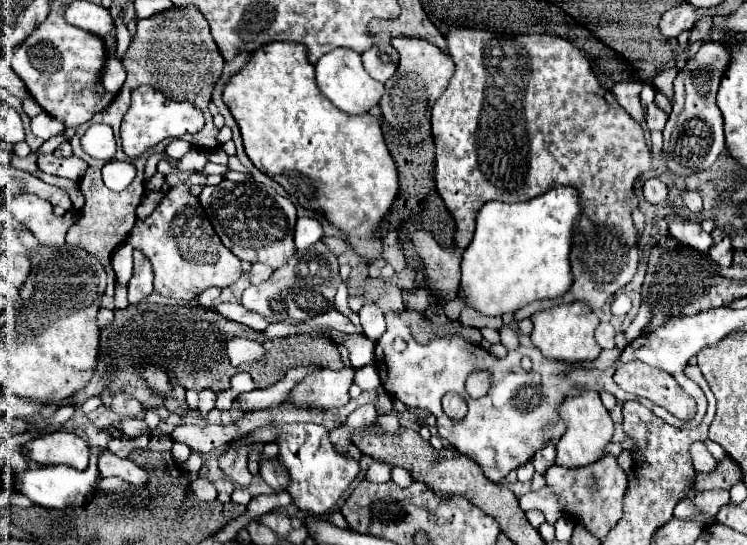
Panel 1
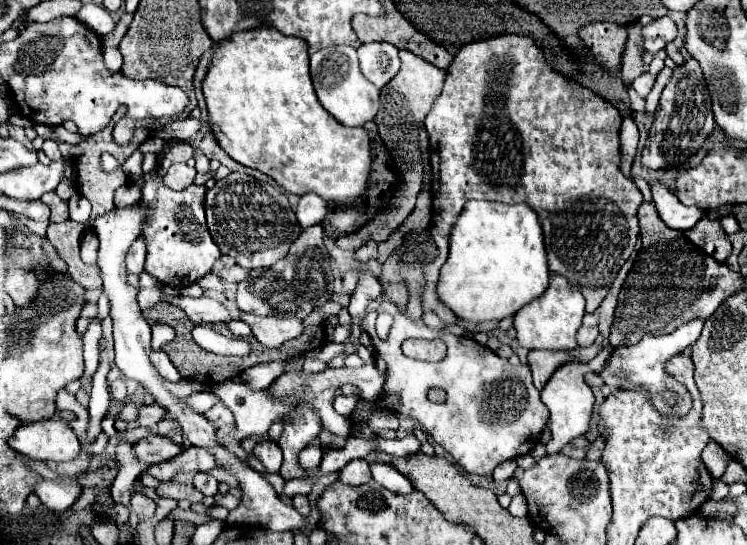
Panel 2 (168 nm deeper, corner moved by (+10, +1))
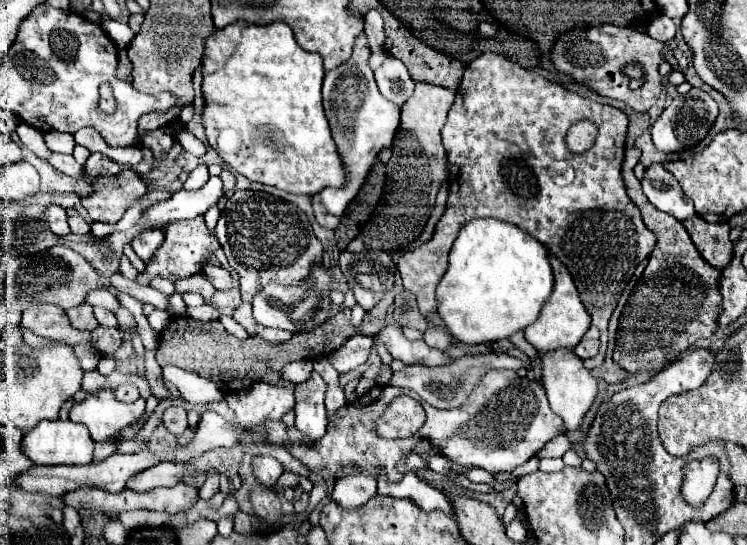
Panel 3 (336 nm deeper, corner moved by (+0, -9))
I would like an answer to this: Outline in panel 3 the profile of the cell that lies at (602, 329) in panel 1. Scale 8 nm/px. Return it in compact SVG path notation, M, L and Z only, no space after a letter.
M582 340L582 342L574 348L574 352L576 352L582 360L586 360L586 358L594 358L594 356L598 354L598 348L600 348L600 340Z

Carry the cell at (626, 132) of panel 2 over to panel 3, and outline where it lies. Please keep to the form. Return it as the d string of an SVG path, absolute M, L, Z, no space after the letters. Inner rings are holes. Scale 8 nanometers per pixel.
M628 148L622 164L622 176L630 200L640 208L646 226L658 236L658 246L648 258L648 266L634 286L626 308L620 316L614 362L628 372L628 376L638 376L652 370L662 370L674 362L682 352L686 352L696 340L710 338L716 330L716 316L720 308L718 278L720 270L712 268L696 252L686 228L674 216L656 210L640 188L640 180L634 176L634 166L640 160L640 150ZM670 234L670 236L660 236ZM666 238L672 238L670 242ZM656 266L656 268L654 268Z

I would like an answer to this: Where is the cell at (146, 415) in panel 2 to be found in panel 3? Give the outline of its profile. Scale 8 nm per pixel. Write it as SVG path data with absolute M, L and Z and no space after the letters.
M170 406L170 408L166 408L166 412L162 416L162 422L164 422L164 426L166 426L168 432L180 436L188 428L186 410L180 408L180 406Z

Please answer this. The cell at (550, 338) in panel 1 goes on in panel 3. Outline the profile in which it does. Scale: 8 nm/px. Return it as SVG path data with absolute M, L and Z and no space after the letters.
M550 254L550 264L552 264L552 274L554 274L554 290L548 296L548 300L544 302L544 308L540 310L538 320L524 330L526 340L538 352L548 352L548 350L556 350L556 348L574 348L580 342L580 338L586 334L586 330L590 328L590 316L588 316L584 304L580 302L578 290L572 282L572 276L566 270L566 266L552 254Z

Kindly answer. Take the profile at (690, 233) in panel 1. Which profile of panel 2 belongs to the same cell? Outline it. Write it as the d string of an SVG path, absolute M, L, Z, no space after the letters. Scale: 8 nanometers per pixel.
M652 182L650 188L652 188L654 206L656 206L662 222L668 228L686 232L686 230L692 230L692 226L696 226L696 222L704 216L704 210L684 206L664 184Z

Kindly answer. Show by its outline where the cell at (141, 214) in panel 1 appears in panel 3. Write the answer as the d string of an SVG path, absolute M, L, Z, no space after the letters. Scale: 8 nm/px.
M200 164L196 170L190 172L188 180L184 182L184 188L186 188L186 190L198 190L200 186L204 186L204 184L208 182L208 178L210 178L210 174L208 174L208 166Z

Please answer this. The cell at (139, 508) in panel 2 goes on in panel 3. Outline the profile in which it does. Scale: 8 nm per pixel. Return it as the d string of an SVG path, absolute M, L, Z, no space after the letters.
M156 462L154 466L136 472L130 480L128 480L128 488L134 490L152 490L158 486L174 486L178 482L182 482L186 476L186 466L180 462Z

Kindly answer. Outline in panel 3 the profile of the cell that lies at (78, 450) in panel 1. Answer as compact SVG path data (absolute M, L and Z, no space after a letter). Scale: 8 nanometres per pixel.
M42 420L36 428L32 428L22 438L22 452L40 466L56 466L56 464L88 464L94 454L94 440L84 424L76 424L72 420Z

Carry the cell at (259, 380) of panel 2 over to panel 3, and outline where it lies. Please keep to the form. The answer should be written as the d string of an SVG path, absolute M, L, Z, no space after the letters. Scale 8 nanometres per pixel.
M300 360L300 362L288 364L288 366L282 370L282 378L300 384L300 382L308 380L310 372L312 372L312 362L310 362L310 360Z

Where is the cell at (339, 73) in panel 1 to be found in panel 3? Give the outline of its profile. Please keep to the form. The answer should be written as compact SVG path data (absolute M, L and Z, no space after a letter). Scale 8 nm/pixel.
M362 32L354 44L352 60L348 60L348 64L338 66L336 70L328 70L322 86L324 112L330 122L332 138L336 142L346 172L346 184L342 188L324 188L320 192L324 208L334 216L342 216L348 202L358 194L380 150L392 146L394 134L400 126L400 108L380 94L374 82L374 74L366 64L368 56L370 56L370 46L366 34Z

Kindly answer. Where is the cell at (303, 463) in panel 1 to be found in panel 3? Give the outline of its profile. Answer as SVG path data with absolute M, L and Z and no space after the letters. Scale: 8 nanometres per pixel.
M312 372L310 378L295 389L295 427L304 434L306 442L314 442L326 434L328 416L324 408L326 382L318 372Z

